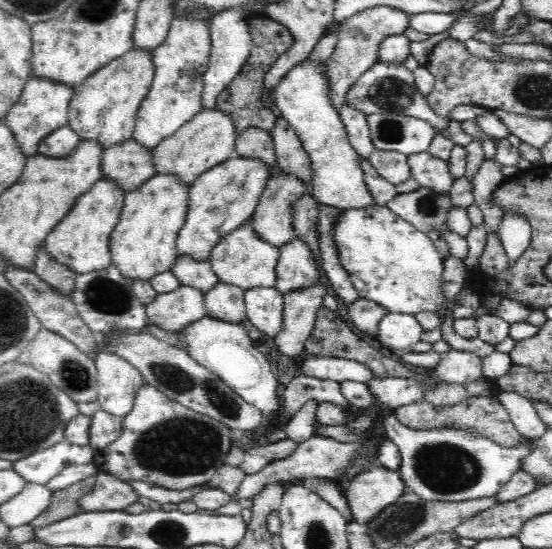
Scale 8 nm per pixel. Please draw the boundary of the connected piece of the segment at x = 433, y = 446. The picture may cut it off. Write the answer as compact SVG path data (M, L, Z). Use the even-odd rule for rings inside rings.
M383 410L377 414L383 430L398 448L402 457L398 470L406 489L423 500L459 502L496 496L511 477L520 470L521 460L531 454L535 440L523 440L521 445L505 448L490 438L458 430L453 426L433 430L413 430L404 426L394 412Z

